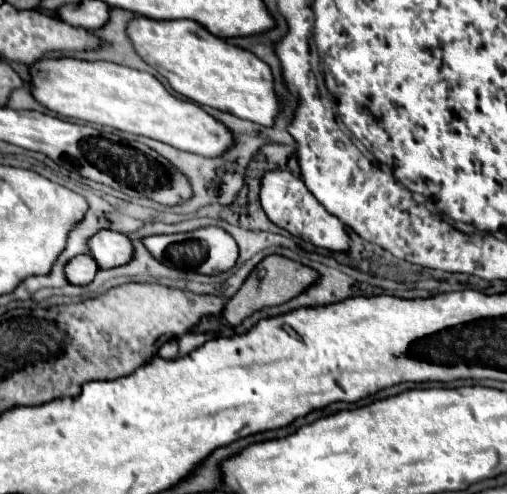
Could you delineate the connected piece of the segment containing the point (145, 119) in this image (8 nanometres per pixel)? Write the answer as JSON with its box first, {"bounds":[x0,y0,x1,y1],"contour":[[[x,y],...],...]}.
{"bounds":[31,58,233,156],"contour":[[[43,58],[31,68],[31,82],[35,100],[65,118],[77,118],[147,136],[201,156],[221,156],[221,152],[233,144],[233,134],[225,124],[207,116],[201,106],[169,94],[149,72],[139,72],[113,62]]]}

